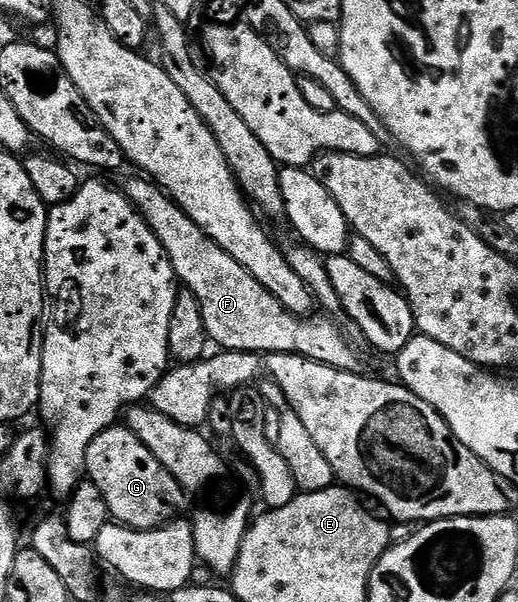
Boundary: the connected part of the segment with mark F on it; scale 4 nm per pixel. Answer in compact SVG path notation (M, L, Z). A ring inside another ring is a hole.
M135 176L121 186L127 199L161 240L175 270L175 277L197 296L201 316L205 316L205 332L220 351L243 350L247 354L300 354L314 362L338 370L358 371L359 354L343 335L338 321L330 317L299 318L290 314L229 252L222 250L206 232L147 176Z

